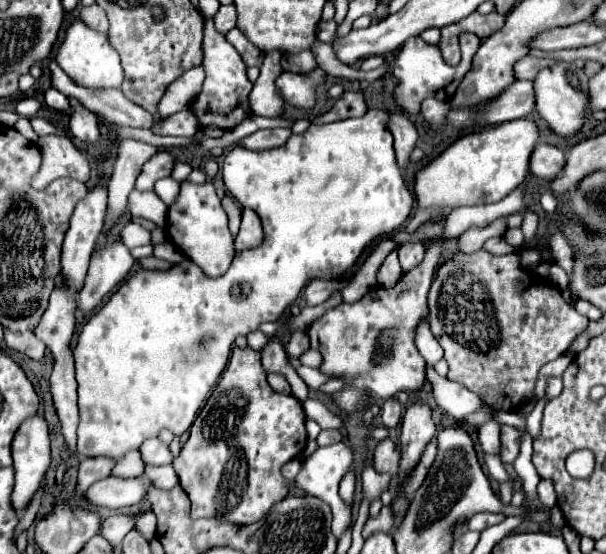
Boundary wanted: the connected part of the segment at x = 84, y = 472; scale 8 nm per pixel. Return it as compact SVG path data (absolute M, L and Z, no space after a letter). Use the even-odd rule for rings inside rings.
M85 457L79 465L79 477L77 477L77 491L87 491L93 481L99 481L103 477L111 475L115 461L105 457Z

